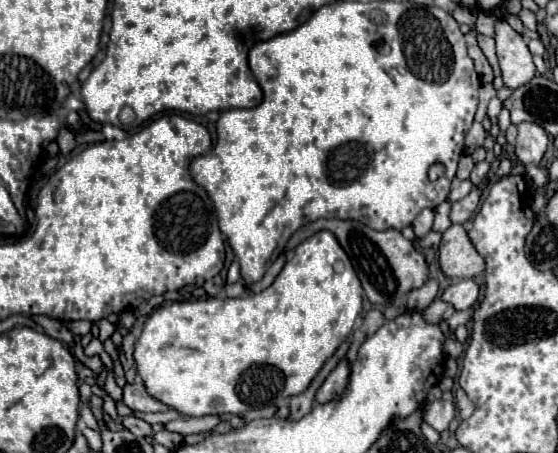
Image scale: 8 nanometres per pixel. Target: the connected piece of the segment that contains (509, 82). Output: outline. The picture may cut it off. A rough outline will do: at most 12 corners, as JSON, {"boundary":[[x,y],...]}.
{"boundary":[[501,19],[495,41],[503,83],[529,83],[535,63],[523,35]]}

